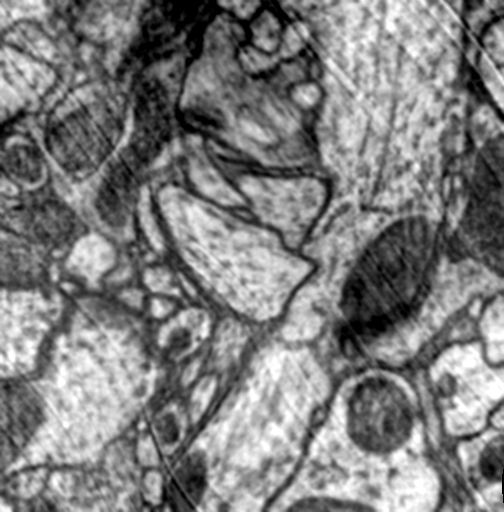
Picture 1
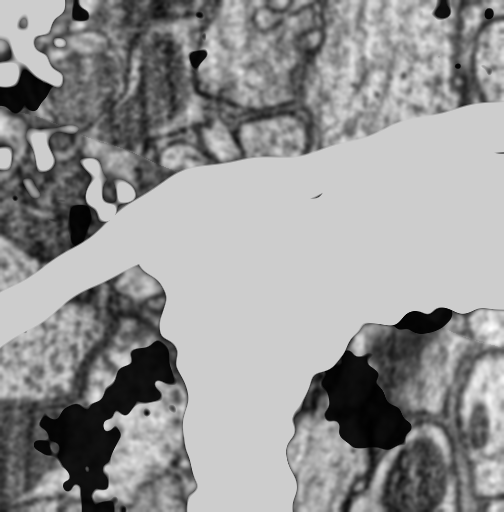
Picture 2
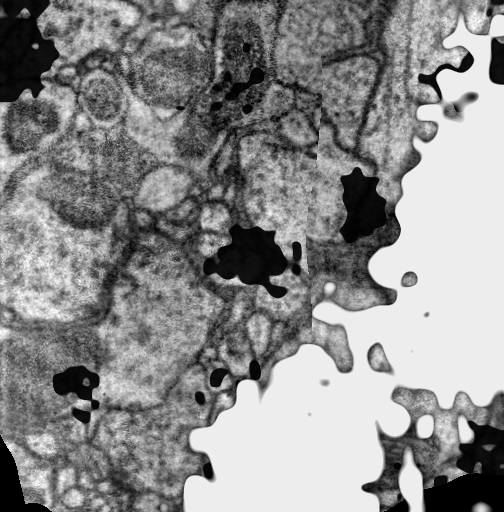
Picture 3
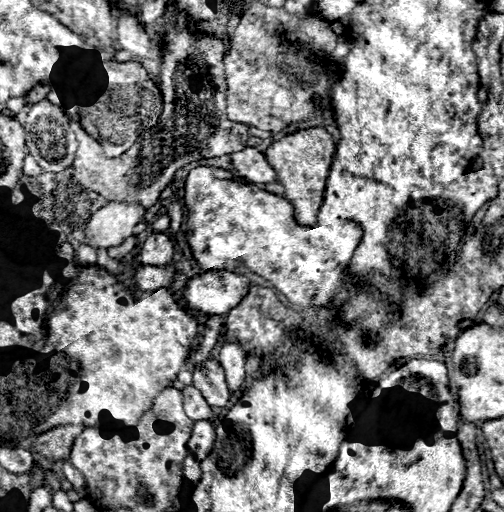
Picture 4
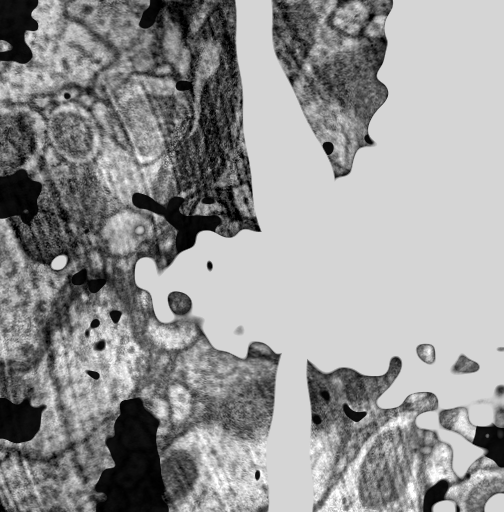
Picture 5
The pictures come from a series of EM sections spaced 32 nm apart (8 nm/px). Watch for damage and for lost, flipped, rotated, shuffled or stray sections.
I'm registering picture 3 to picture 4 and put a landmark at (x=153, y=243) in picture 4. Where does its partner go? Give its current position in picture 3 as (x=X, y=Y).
(x=210, y=207)

